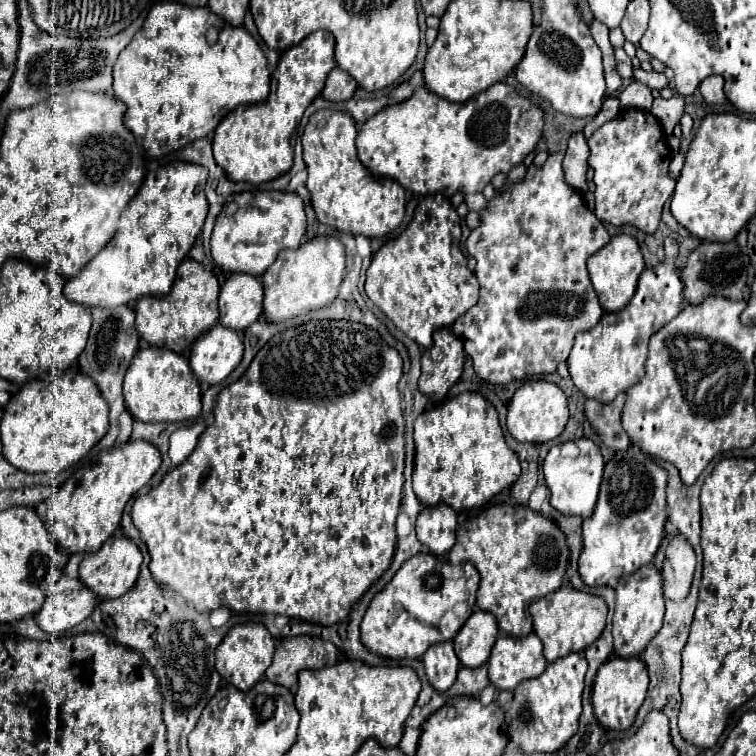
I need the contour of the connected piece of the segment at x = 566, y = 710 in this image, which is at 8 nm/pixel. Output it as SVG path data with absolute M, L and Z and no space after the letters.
M570 653L550 663L540 677L526 679L514 689L514 697L506 707L506 723L510 739L524 753L556 753L578 731L586 669L586 659L580 653Z

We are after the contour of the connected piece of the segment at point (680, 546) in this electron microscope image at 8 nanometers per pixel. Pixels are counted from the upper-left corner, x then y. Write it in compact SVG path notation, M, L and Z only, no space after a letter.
M666 523L666 535L674 535L674 537L668 541L666 559L660 569L664 597L682 601L686 593L690 591L694 565L696 565L696 553L692 545L686 541L686 537L682 537L682 533L678 533L678 529L672 523Z

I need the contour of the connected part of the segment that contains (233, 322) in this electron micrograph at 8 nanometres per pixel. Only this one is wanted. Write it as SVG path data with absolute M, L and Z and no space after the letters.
M234 273L220 291L220 325L246 331L262 313L262 283L256 277Z

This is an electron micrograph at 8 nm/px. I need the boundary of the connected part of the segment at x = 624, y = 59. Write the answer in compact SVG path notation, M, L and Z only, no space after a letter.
M616 49L616 63L618 63L618 73L624 77L624 79L634 79L634 73L632 73L632 61L630 57L626 55L624 49Z

